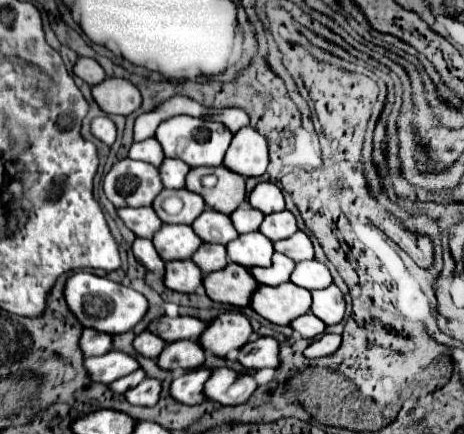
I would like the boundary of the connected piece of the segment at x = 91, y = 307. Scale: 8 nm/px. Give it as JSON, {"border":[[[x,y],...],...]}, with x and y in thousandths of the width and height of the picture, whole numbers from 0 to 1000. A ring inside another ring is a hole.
{"border":[[[159,629],[138,652],[138,680],[142,698],[151,703],[151,717],[177,744],[177,753],[194,753],[233,772],[254,772],[267,763],[280,763],[319,717],[319,694],[297,671],[267,661],[259,652],[246,652],[228,638],[207,638],[198,629]]]}

